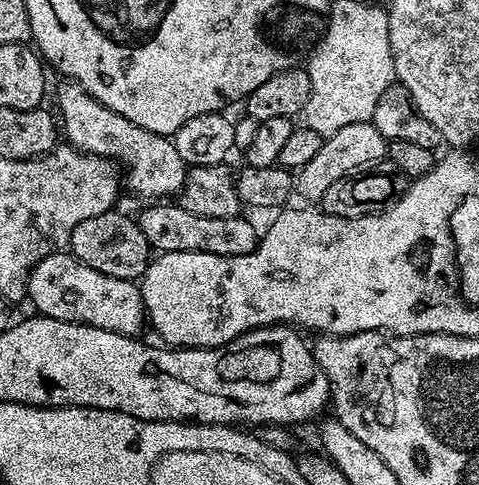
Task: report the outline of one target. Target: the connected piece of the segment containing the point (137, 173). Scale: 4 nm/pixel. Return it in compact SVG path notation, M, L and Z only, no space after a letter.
M60 80L57 84L56 106L63 137L64 134L68 137L65 138L67 145L83 154L93 154L113 163L121 162L124 165L123 181L132 194L144 200L168 200L183 190L189 167L185 166L182 156L178 156L178 148L174 148L171 137L144 130L126 120L126 116L118 116L118 112L94 100L86 88L71 80Z

